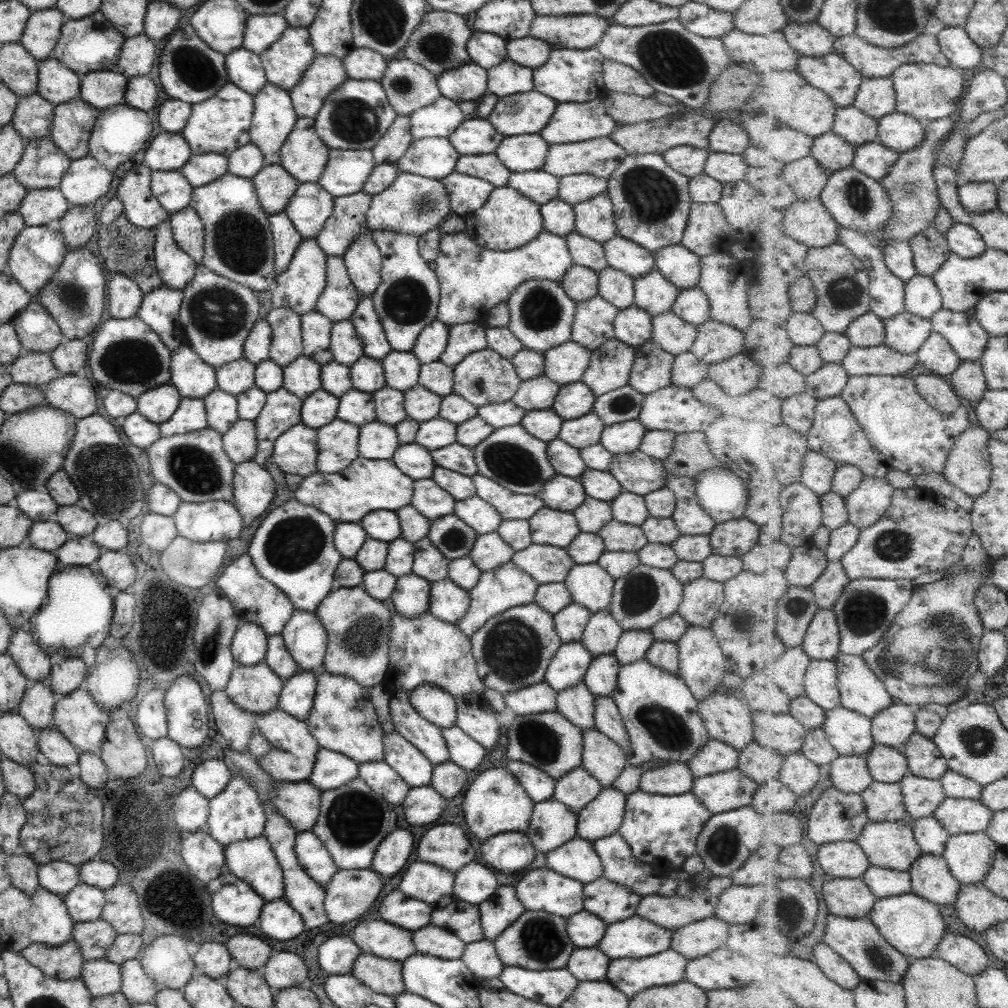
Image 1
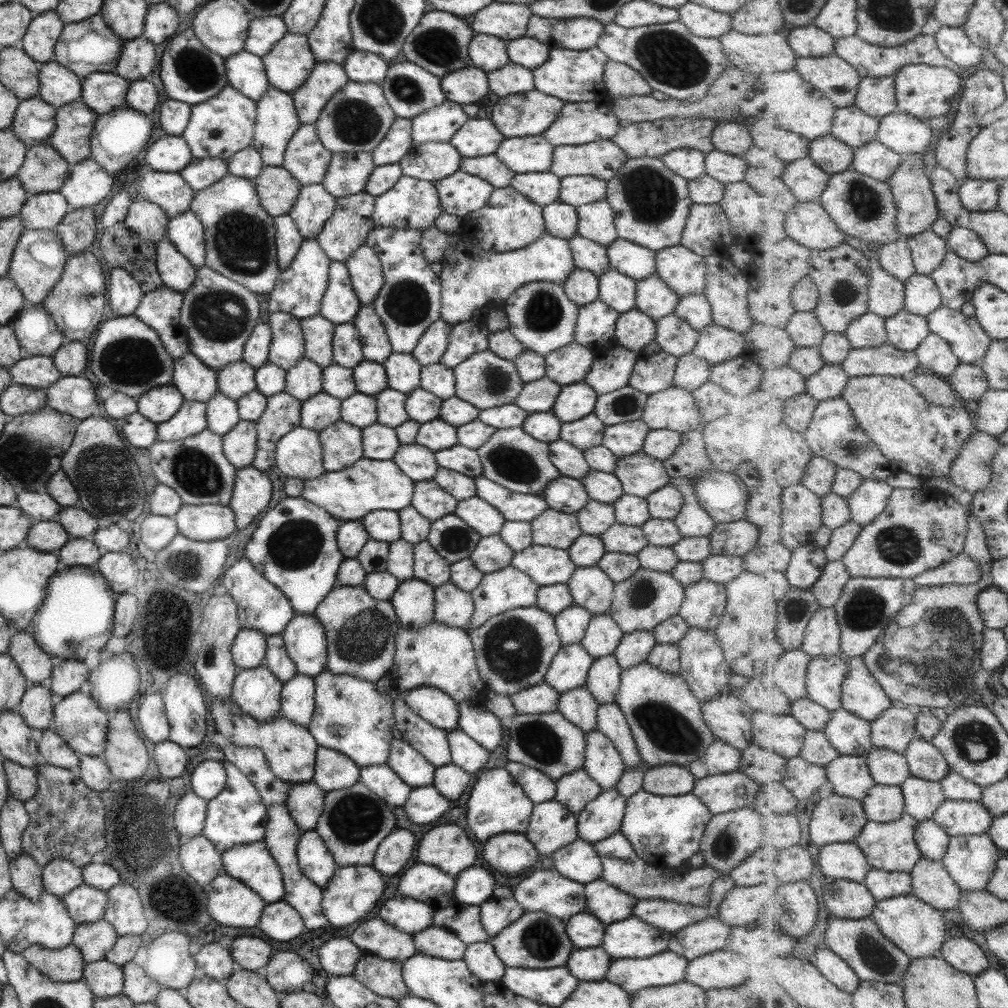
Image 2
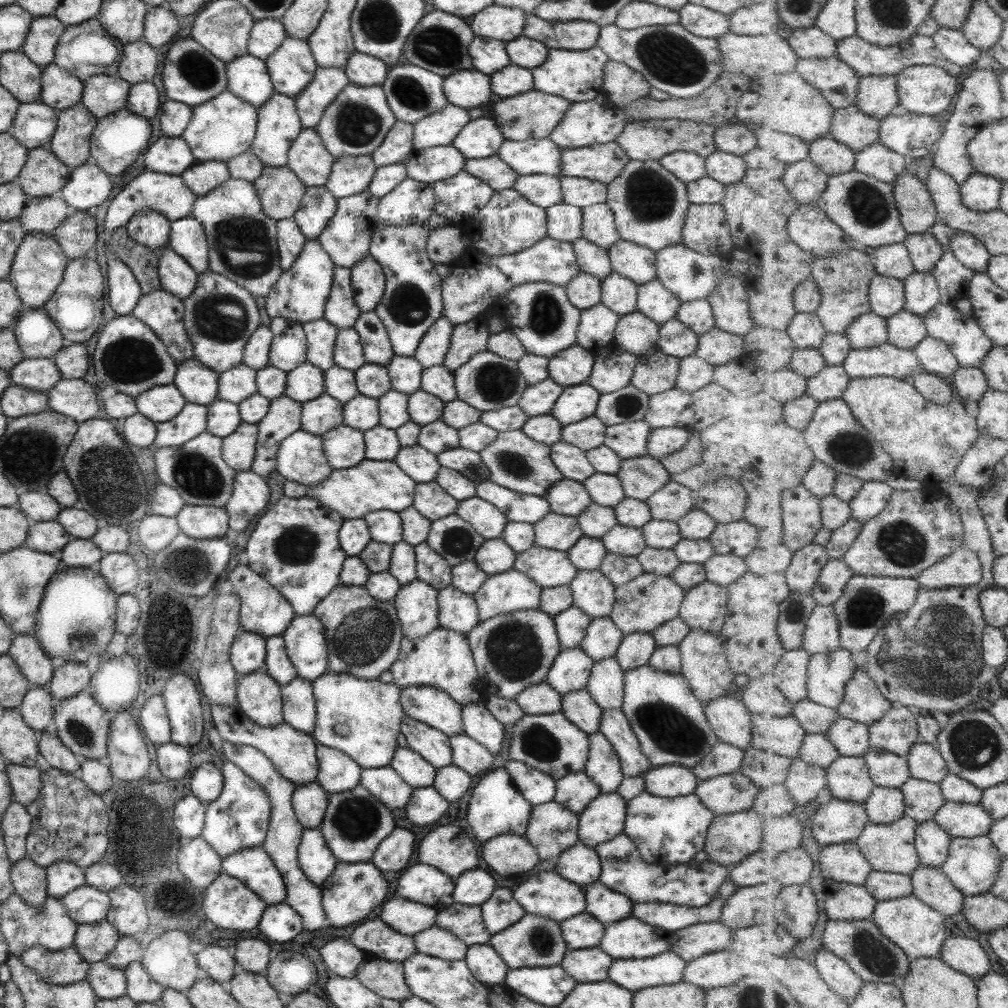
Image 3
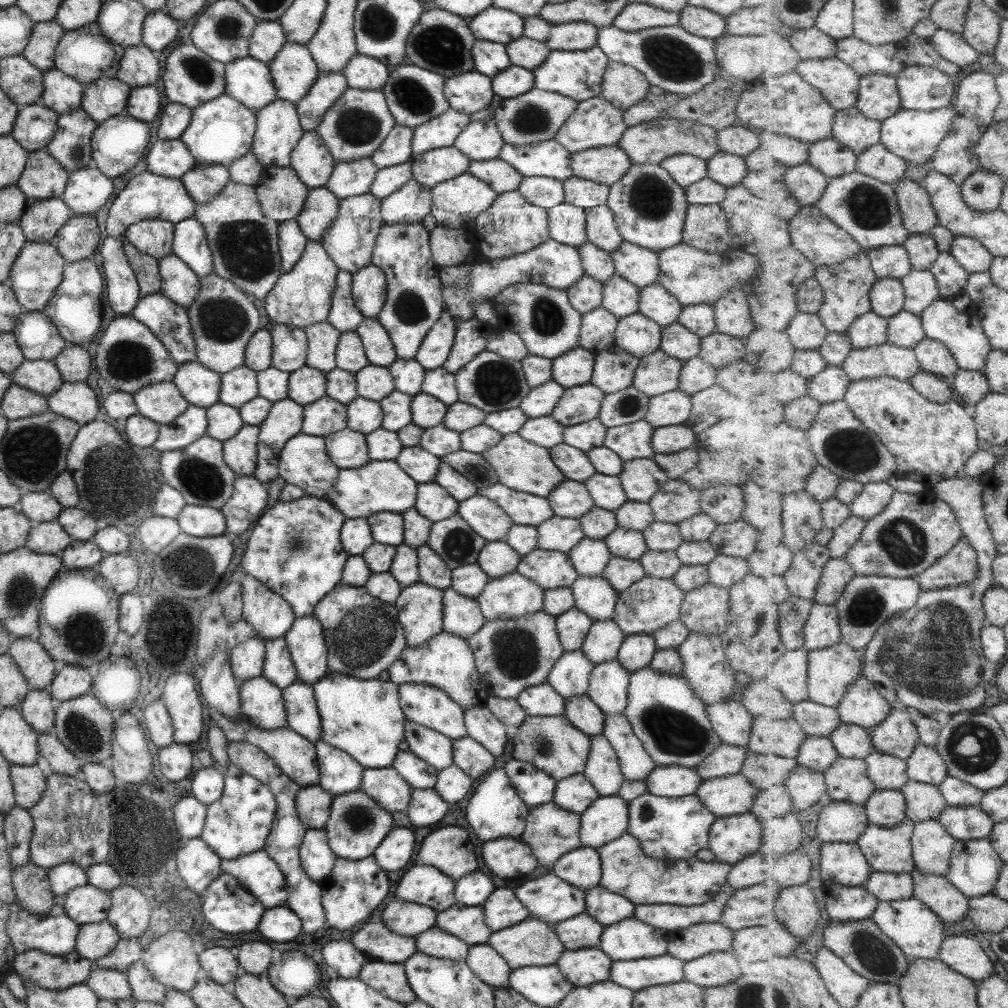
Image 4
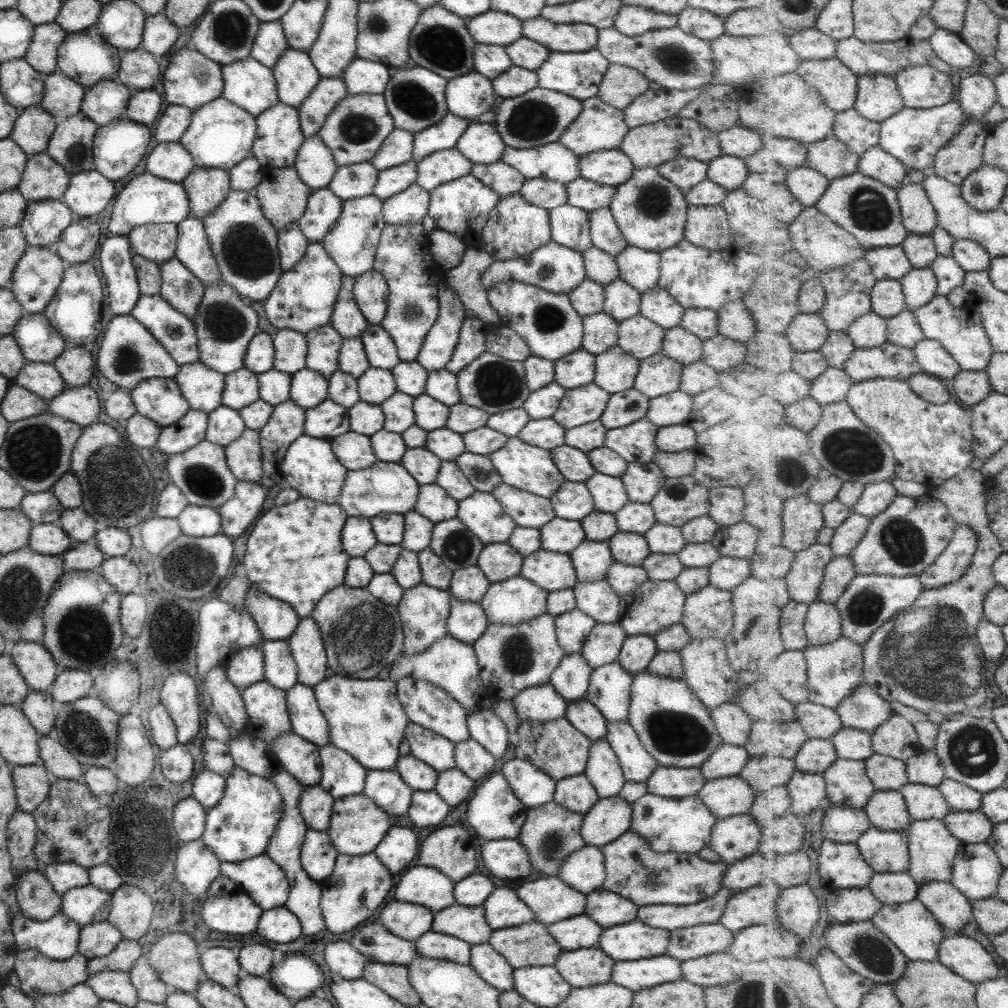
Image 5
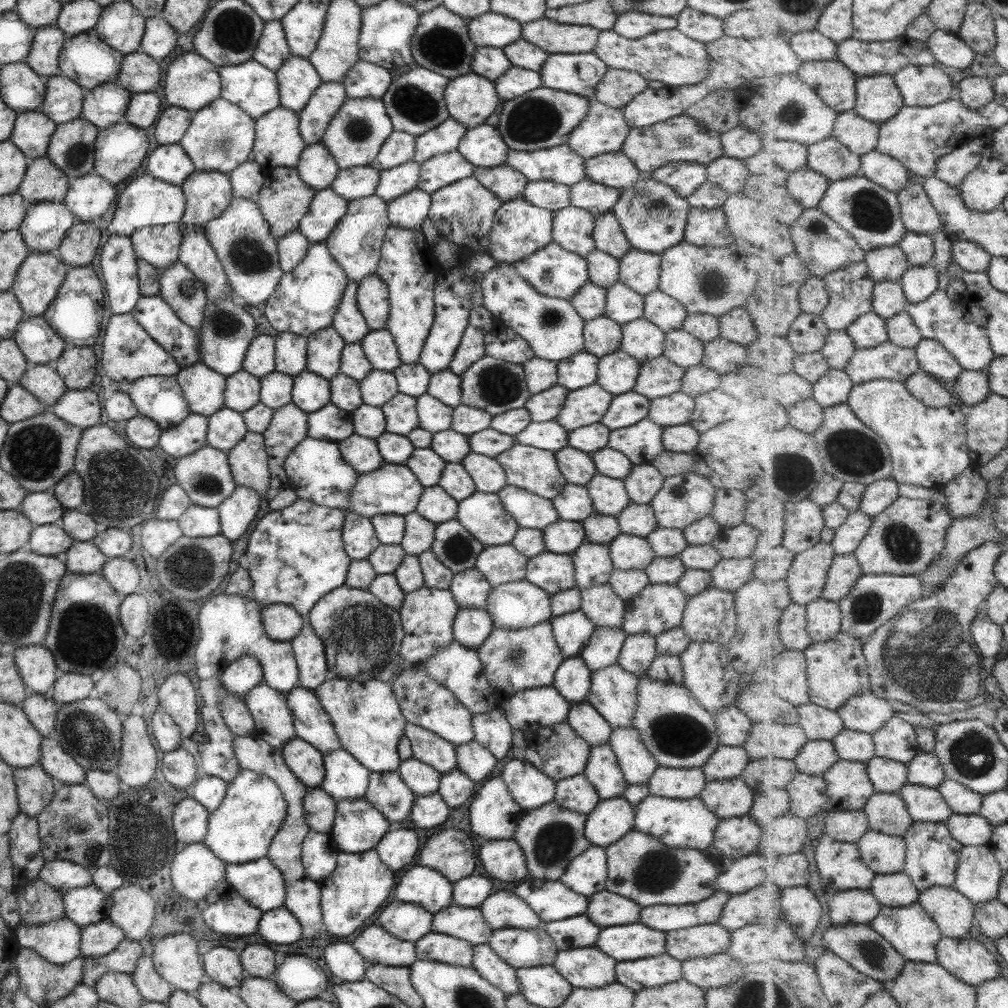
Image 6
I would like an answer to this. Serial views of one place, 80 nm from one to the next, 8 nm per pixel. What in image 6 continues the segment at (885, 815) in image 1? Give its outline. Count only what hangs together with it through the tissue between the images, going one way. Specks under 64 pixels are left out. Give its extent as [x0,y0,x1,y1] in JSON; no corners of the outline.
[864,792,915,836]

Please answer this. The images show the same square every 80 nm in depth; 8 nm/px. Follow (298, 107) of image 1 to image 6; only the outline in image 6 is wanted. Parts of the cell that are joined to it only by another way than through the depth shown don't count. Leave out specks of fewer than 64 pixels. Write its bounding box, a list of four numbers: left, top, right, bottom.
[298,82,346,146]

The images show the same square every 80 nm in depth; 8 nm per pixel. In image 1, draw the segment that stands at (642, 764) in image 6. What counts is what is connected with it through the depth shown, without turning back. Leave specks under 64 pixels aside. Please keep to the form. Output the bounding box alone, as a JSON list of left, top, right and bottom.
[594,696,628,752]

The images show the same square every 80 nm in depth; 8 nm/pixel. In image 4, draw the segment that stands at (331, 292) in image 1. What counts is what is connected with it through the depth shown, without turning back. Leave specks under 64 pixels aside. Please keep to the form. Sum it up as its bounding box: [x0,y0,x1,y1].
[326,270,364,333]

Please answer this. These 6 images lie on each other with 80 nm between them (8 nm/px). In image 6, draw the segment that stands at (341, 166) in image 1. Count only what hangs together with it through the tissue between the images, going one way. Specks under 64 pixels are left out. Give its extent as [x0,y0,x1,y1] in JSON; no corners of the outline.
[329,166,379,202]

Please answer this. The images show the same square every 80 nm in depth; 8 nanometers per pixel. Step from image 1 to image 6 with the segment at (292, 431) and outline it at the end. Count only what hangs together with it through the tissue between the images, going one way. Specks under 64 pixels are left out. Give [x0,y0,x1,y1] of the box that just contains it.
[283,437,360,512]

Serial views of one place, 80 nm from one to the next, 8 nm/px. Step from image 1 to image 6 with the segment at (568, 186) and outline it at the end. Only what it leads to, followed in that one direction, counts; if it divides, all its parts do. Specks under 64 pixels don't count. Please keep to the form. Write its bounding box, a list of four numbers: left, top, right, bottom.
[569,178,620,216]

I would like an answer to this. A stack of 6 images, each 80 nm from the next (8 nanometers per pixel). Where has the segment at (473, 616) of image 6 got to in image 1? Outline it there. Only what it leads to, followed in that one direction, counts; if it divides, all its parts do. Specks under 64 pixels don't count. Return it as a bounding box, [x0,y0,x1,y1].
[428,578,470,625]

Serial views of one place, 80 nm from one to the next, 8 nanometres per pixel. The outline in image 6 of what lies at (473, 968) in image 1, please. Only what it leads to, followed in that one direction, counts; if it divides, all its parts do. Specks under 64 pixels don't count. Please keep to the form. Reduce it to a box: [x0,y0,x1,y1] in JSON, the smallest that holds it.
[472,944,520,995]

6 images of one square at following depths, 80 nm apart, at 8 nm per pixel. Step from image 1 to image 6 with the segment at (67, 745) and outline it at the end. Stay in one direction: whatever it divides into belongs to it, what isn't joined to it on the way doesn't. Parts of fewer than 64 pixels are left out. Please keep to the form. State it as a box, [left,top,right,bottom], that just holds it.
[37,737,85,785]

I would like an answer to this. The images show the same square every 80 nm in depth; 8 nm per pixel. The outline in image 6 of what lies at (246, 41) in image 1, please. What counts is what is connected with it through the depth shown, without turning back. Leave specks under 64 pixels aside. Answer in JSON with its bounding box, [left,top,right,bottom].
[252,21,290,72]

